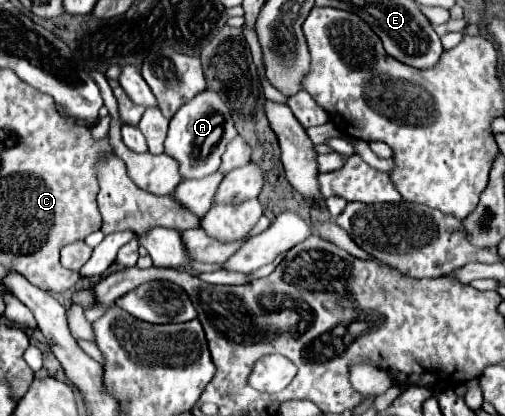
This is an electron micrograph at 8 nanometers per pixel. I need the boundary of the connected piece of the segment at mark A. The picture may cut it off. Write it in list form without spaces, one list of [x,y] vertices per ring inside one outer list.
[[[201,91],[189,103],[185,103],[169,121],[169,133],[165,139],[165,153],[179,161],[179,171],[183,179],[199,179],[219,169],[221,155],[227,143],[237,135],[229,107],[217,95],[217,91]]]

